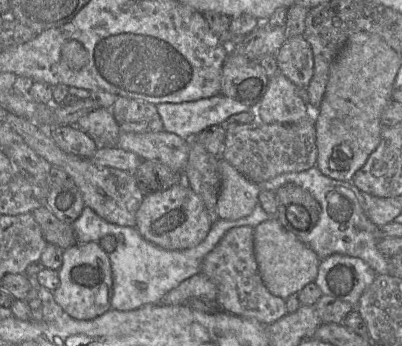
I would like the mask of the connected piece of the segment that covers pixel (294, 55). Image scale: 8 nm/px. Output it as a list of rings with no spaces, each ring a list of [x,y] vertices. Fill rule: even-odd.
[[[303,35],[288,38],[274,55],[278,70],[304,90],[314,74],[314,56]]]

